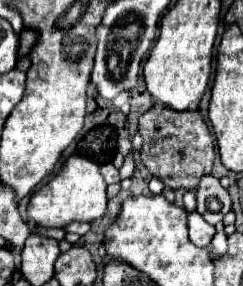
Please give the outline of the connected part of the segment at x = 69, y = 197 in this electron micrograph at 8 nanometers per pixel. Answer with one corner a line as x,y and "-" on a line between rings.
73,155
65,161
63,169
37,193
33,193
29,207
27,207
27,217
35,221
37,227
65,227
73,221
95,221
103,217
107,209
107,185
99,173
99,165
93,163
87,157

